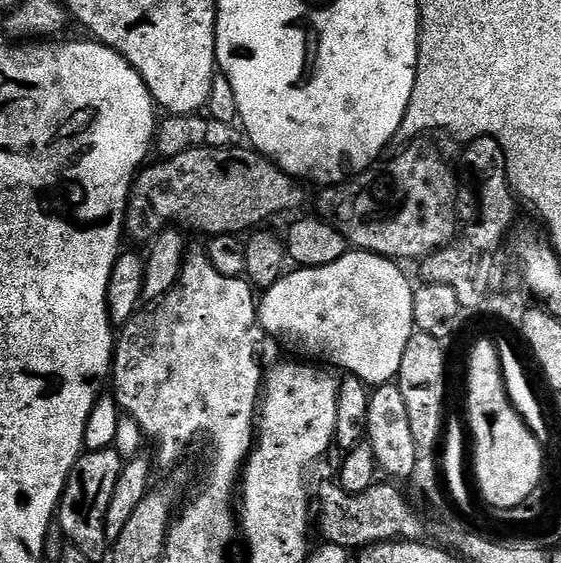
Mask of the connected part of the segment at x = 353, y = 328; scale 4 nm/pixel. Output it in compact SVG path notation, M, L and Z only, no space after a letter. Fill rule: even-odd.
M396 264L348 265L289 269L270 289L263 291L258 302L260 326L269 339L277 338L280 342L292 341L298 349L309 354L305 354L309 359L319 360L337 371L361 378L369 388L386 386L399 375L402 368L402 352L406 352L406 344L414 333L414 286L413 283L408 283L407 276L396 267L399 266Z

